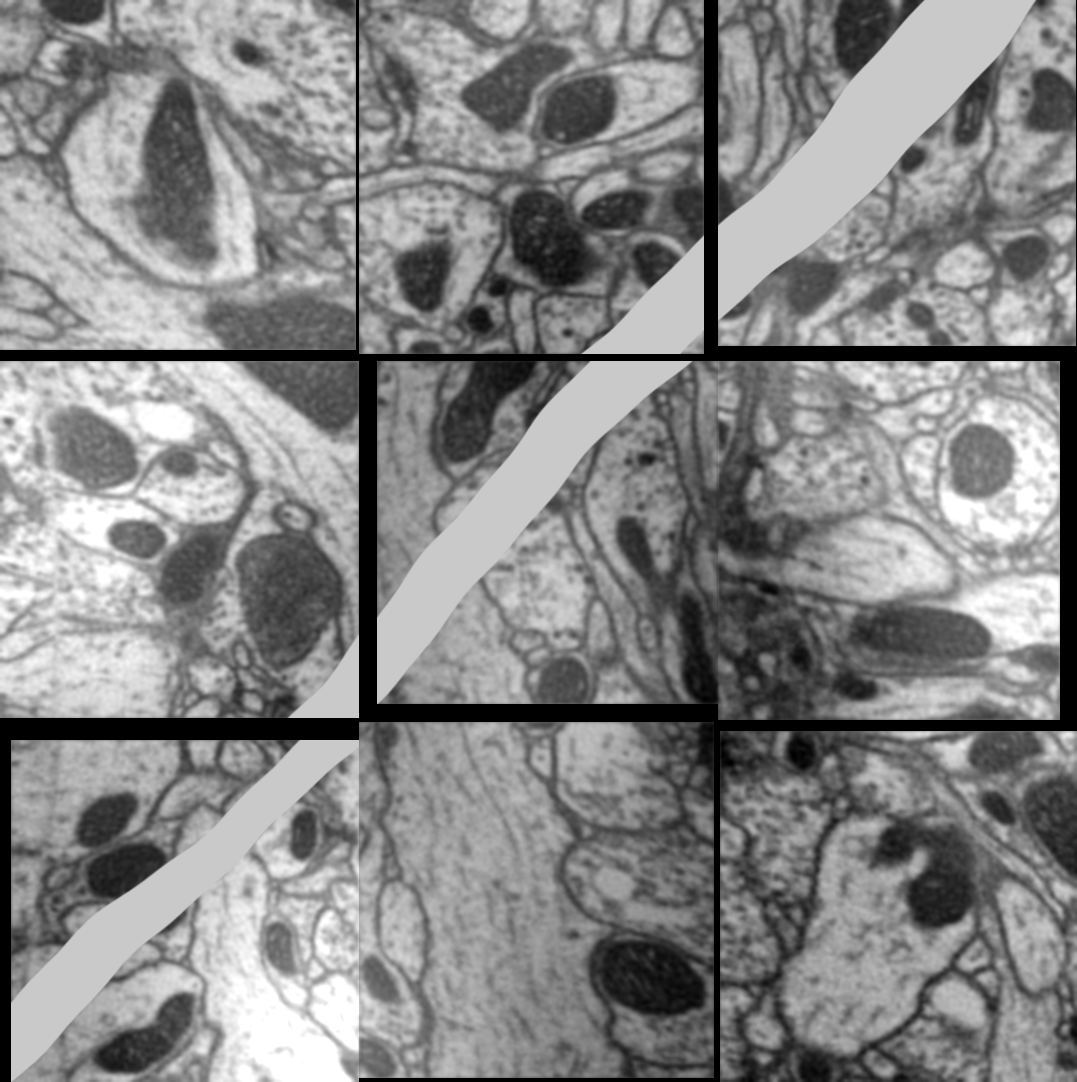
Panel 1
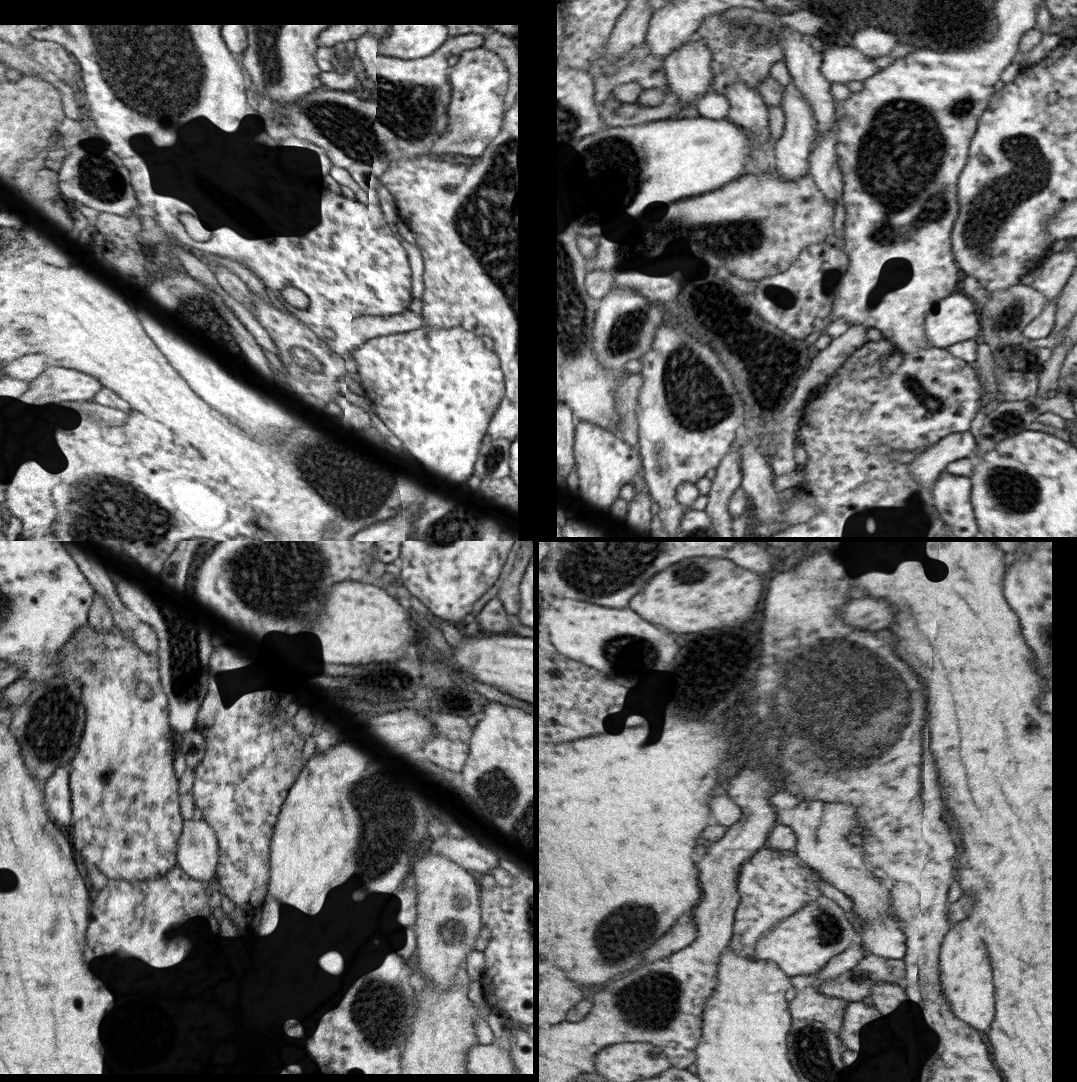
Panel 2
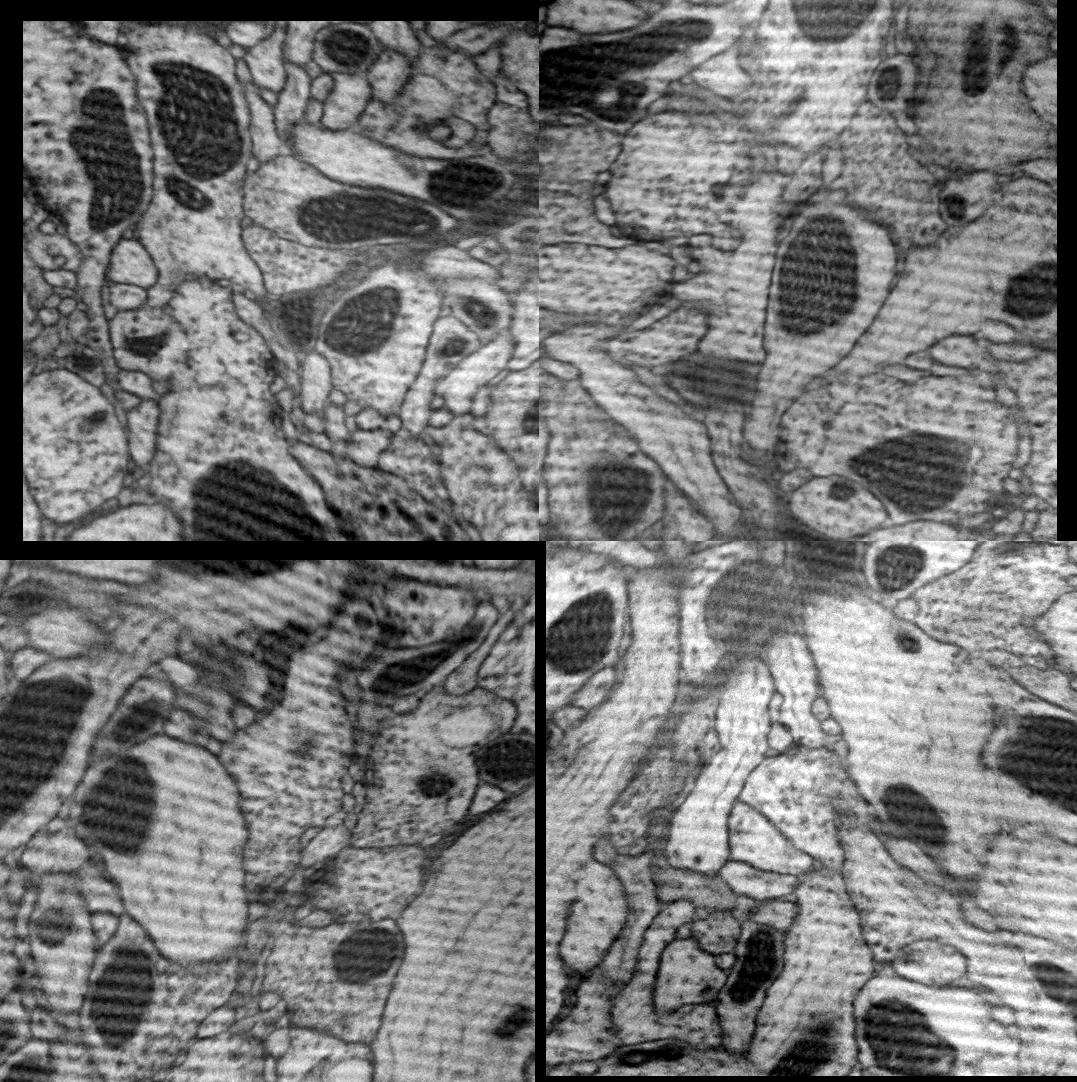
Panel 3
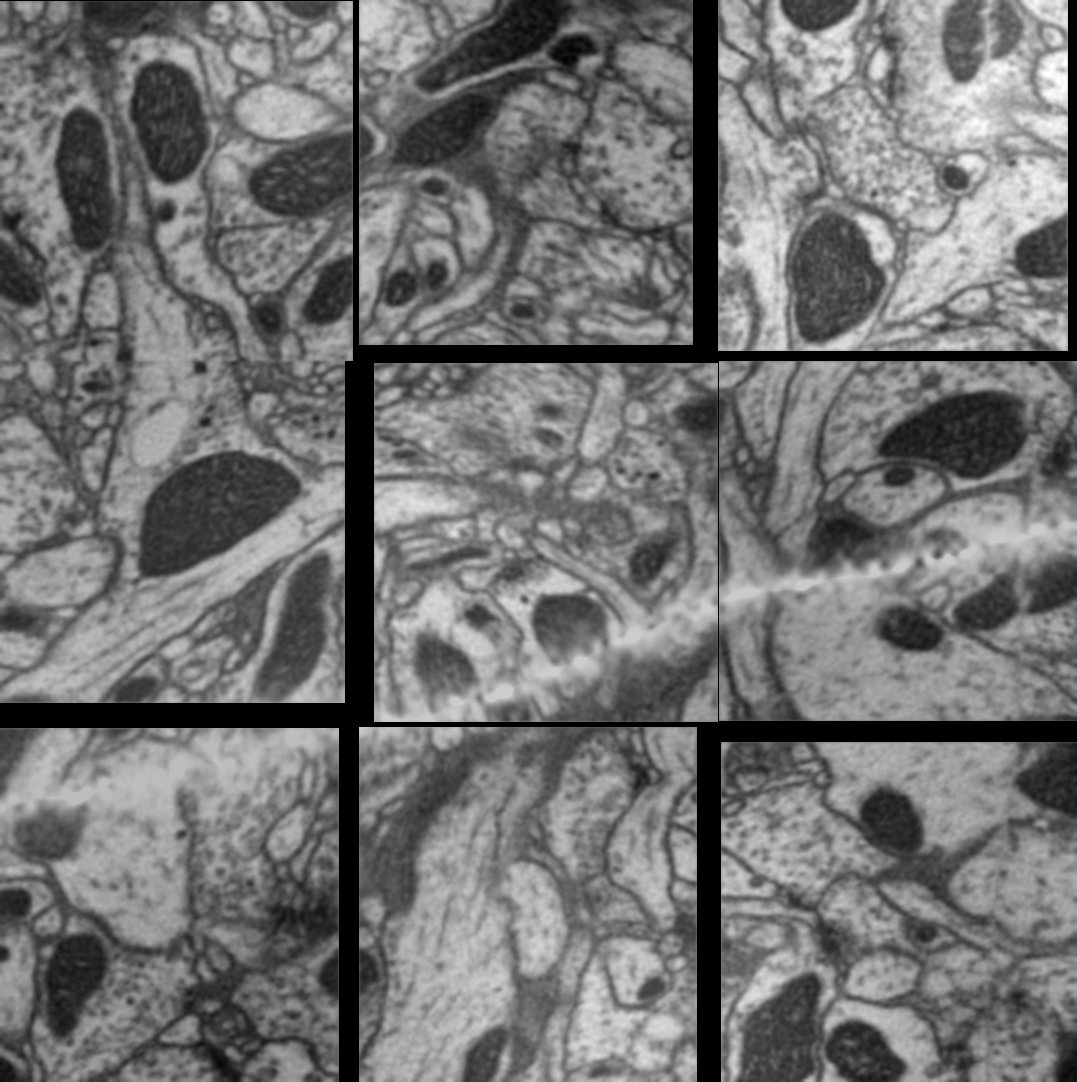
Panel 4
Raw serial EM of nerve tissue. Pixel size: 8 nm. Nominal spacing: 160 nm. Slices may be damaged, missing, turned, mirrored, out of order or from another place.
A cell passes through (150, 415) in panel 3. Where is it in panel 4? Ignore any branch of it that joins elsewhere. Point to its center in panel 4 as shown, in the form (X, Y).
(92, 456)

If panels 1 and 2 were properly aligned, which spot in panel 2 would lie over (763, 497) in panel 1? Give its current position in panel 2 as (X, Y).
(242, 561)

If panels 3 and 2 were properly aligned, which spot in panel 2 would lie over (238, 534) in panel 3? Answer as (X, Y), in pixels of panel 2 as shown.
(299, 590)

